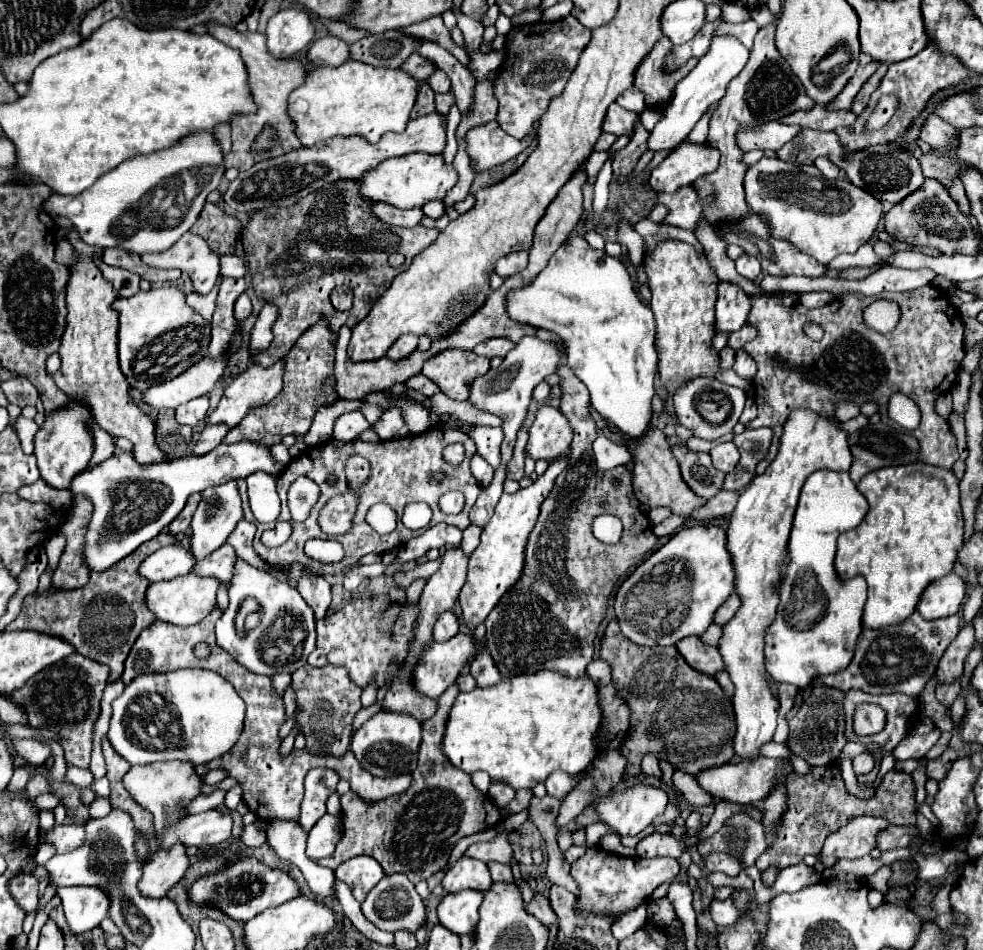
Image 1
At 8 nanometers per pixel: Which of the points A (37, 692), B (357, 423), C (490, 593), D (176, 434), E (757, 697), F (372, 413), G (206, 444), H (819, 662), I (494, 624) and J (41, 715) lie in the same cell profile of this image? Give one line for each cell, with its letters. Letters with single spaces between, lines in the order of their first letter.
A J
B
C
D
E
F
G
H
I

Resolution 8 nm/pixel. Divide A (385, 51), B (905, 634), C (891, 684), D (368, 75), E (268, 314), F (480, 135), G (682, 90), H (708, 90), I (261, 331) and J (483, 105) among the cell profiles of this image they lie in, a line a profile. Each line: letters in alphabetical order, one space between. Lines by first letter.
A
B C
D
E I
F
G H
J

